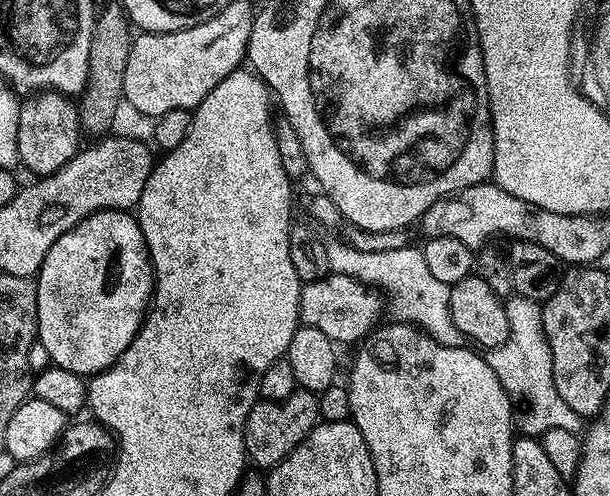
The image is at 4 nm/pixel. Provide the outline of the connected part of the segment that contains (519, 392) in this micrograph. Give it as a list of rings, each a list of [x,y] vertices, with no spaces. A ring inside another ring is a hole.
[[[513,296],[505,302],[505,311],[509,321],[509,338],[501,346],[494,346],[488,351],[489,366],[499,376],[499,384],[509,393],[515,403],[515,426],[522,435],[542,436],[551,428],[565,428],[577,434],[582,429],[583,418],[563,401],[563,396],[555,392],[555,380],[551,372],[551,348],[547,344],[547,336],[543,332],[542,303],[532,302],[530,298]]]

